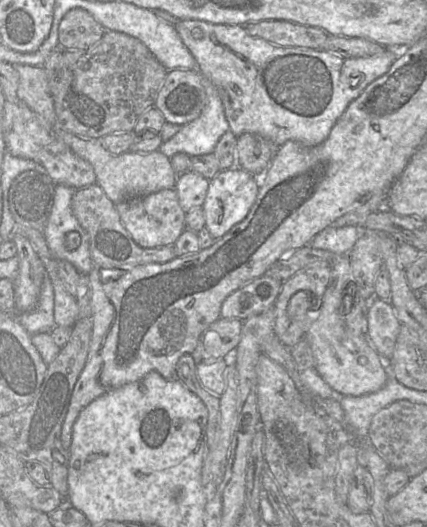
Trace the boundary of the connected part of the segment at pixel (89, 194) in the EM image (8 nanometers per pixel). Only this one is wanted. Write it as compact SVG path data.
M97 183L75 190L72 211L89 235L89 249L94 267L127 269L140 264L168 262L177 256L174 245L155 248L138 245L122 224L115 204Z

